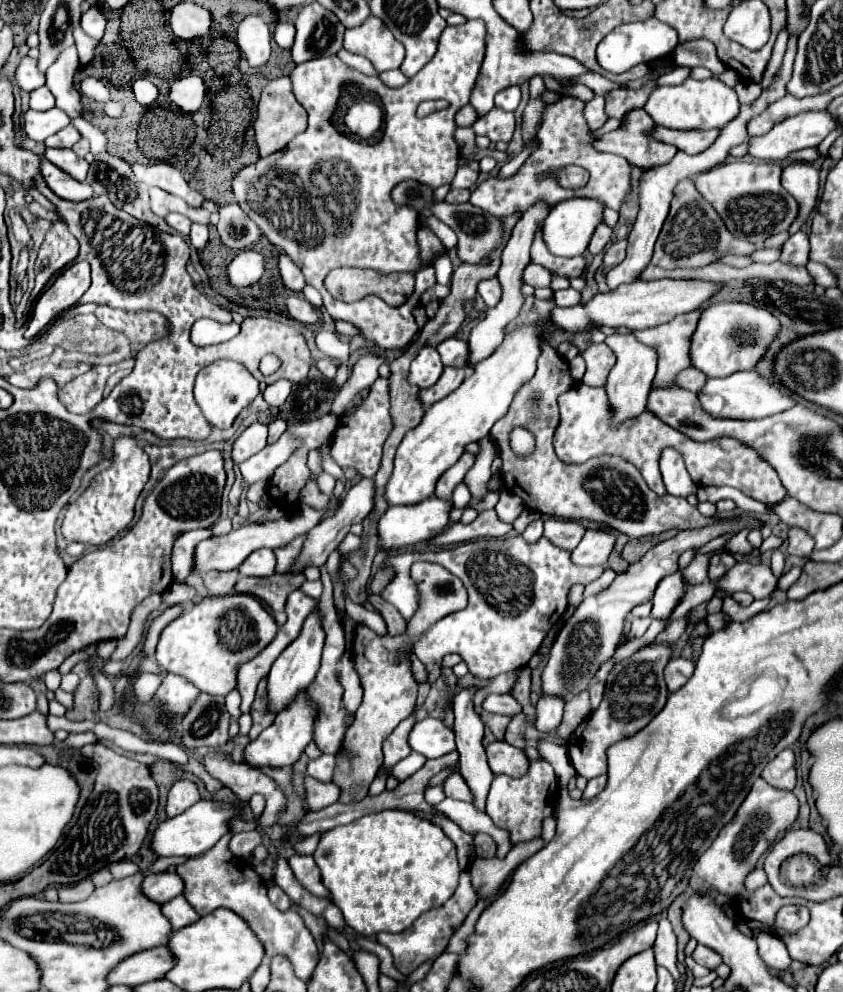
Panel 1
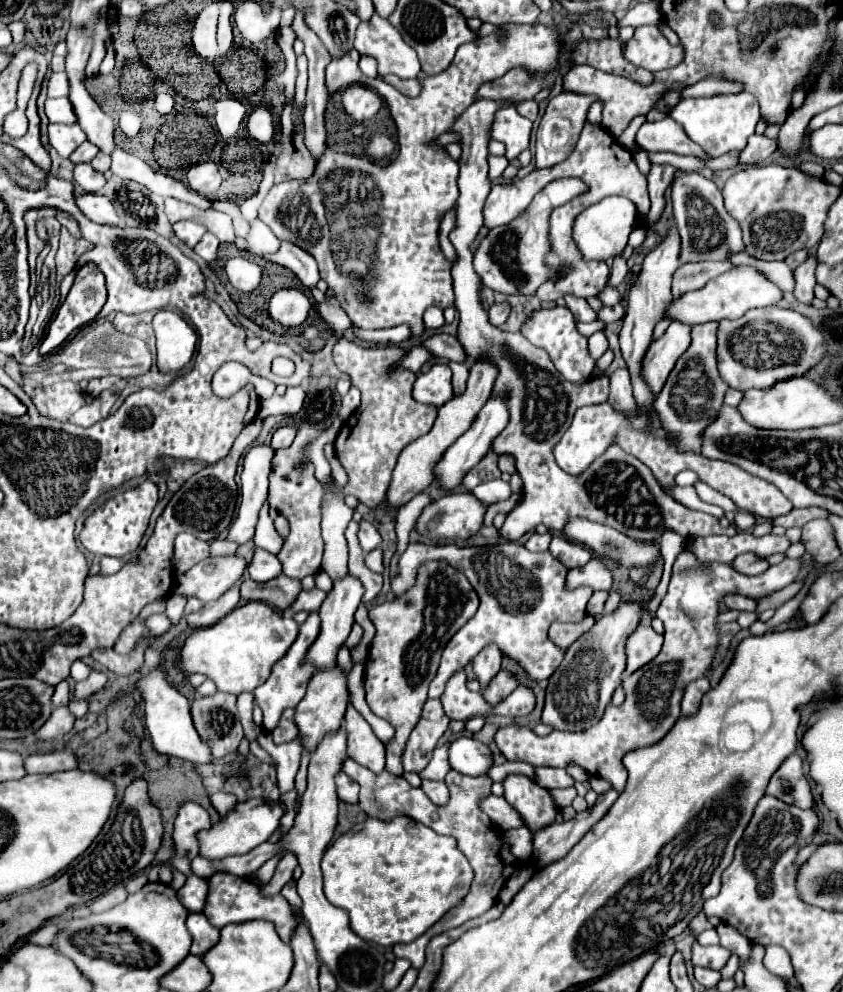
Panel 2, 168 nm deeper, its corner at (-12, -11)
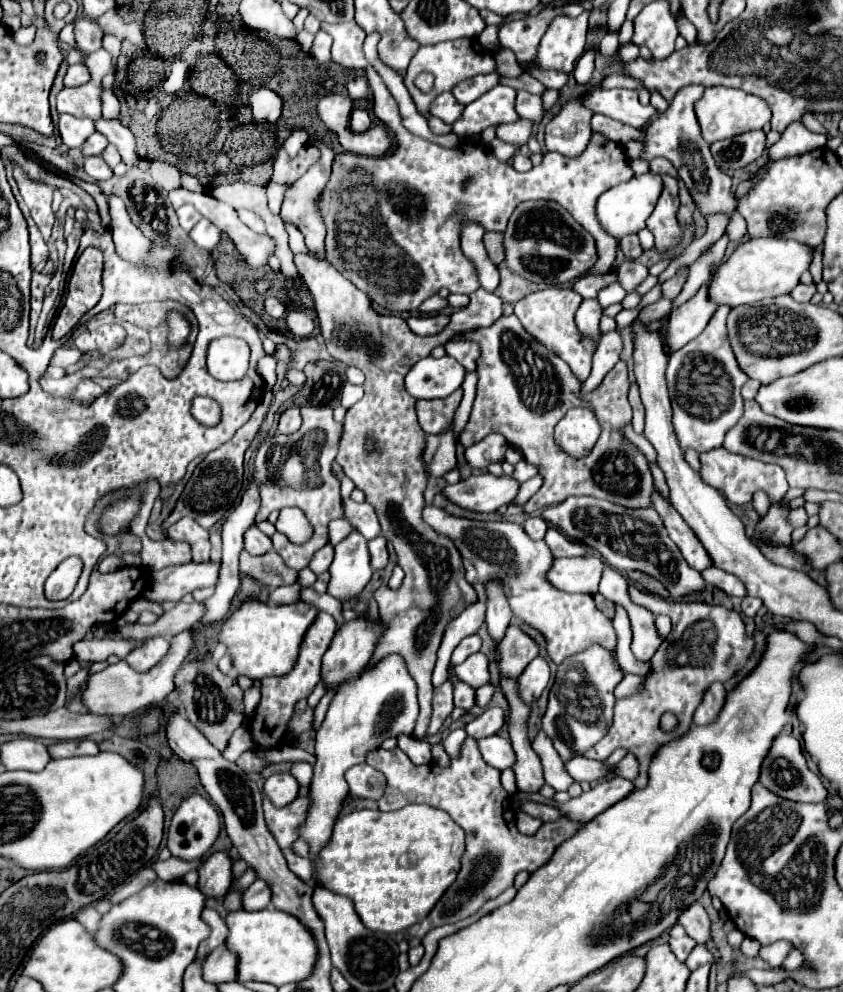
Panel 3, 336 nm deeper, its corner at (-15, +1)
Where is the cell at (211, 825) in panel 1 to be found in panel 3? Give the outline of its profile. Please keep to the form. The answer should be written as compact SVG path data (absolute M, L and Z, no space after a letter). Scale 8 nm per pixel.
M274 774L264 784L264 798L274 806L288 806L298 796L298 782L290 774Z

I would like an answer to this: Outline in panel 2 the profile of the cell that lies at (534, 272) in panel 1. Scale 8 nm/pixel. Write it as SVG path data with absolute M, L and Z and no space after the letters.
M565 296L565 302L567 302L567 306L573 312L573 316L575 316L577 322L593 322L597 318L597 314L587 304L587 300L575 298L575 296Z

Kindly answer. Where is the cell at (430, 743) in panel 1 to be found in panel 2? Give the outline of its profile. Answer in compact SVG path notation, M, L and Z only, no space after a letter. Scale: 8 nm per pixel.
M459 738L449 744L449 762L453 770L467 776L485 776L493 766L493 752L487 744L473 738Z

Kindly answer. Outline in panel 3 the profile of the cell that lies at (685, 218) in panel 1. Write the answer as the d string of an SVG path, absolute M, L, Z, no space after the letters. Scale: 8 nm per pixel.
M690 84L690 86L684 86L676 92L668 110L662 112L656 118L656 122L652 122L652 126L648 126L646 146L644 146L642 158L646 158L646 160L652 160L656 156L668 158L674 164L674 168L678 170L678 176L684 180L696 208L700 210L700 214L704 218L708 218L712 214L718 214L718 212L732 218L738 202L736 202L736 196L730 190L730 184L732 184L730 176L724 174L716 166L708 144L700 136L700 126L698 126L696 116L694 116L694 102L702 96L702 90L704 90L704 86Z

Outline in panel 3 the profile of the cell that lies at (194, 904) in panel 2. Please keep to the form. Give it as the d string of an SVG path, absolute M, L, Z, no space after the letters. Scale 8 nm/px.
M214 852L198 868L200 892L206 898L222 898L232 884L232 860L226 852Z

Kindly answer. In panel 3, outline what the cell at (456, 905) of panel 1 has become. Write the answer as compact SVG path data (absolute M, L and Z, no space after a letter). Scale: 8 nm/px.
M466 738L464 742L464 750L462 750L462 756L458 760L452 762L450 768L438 768L438 766L428 766L426 770L422 770L422 766L414 766L410 762L410 758L400 752L400 748L396 746L394 748L396 752L390 752L390 750L372 750L368 756L366 756L366 764L370 764L372 768L376 768L378 772L384 774L386 778L386 788L384 788L384 794L378 798L378 808L382 812L392 812L392 810L400 810L408 804L428 804L428 806L434 806L434 808L440 808L444 812L450 814L450 818L466 832L466 854L462 858L462 868L458 872L458 878L456 882L450 886L450 890L446 890L444 898L440 898L440 902L434 906L434 910L428 914L428 918L420 924L414 924L406 930L406 934L410 938L424 938L432 928L436 926L442 926L446 922L452 922L452 920L462 920L462 918L468 918L470 914L474 914L484 902L488 902L490 898L496 898L498 894L502 894L508 886L512 886L514 882L514 876L520 872L520 870L526 870L526 872L534 872L538 870L542 864L546 864L550 860L550 856L554 854L556 846L560 846L564 840L568 840L580 826L576 826L574 822L568 822L566 818L560 818L556 822L548 822L548 824L542 824L542 828L534 834L534 836L524 836L518 832L516 828L516 816L514 816L514 810L510 804L510 796L508 792L502 788L500 784L500 772L492 766L488 766L486 762L482 762L480 758L480 752L476 750L476 740L474 738Z

